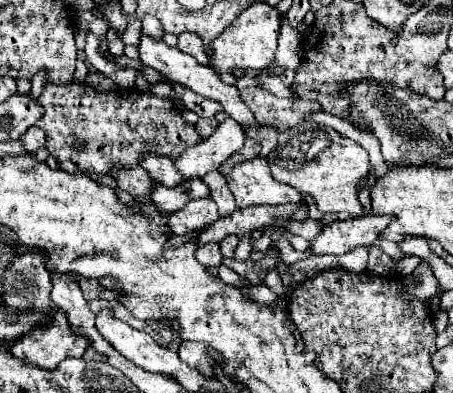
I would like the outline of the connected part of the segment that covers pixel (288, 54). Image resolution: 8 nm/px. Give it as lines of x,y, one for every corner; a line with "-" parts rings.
281,18
283,26
281,26
281,34
279,34
279,48
277,48
277,58
275,58
275,66
281,68
297,68
297,64
301,62
301,40
299,40
299,32
297,28
291,28
287,18

